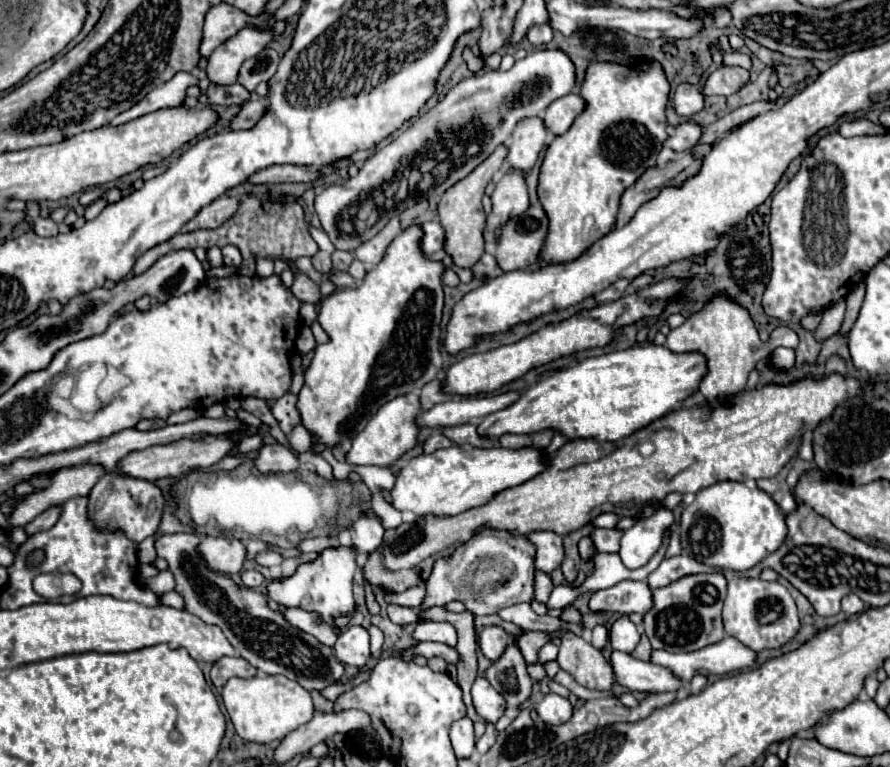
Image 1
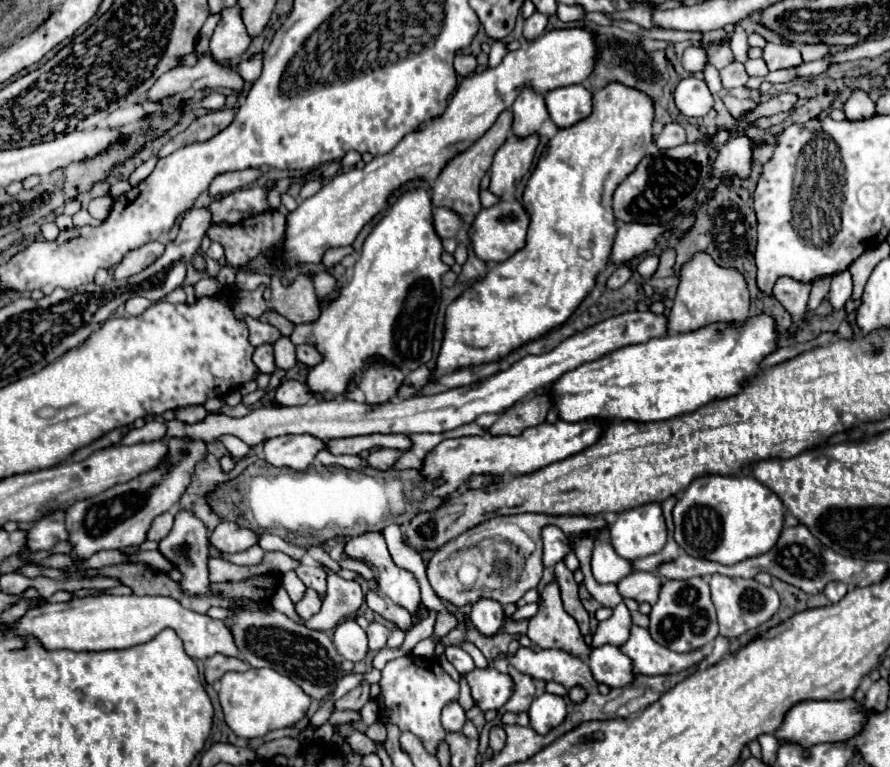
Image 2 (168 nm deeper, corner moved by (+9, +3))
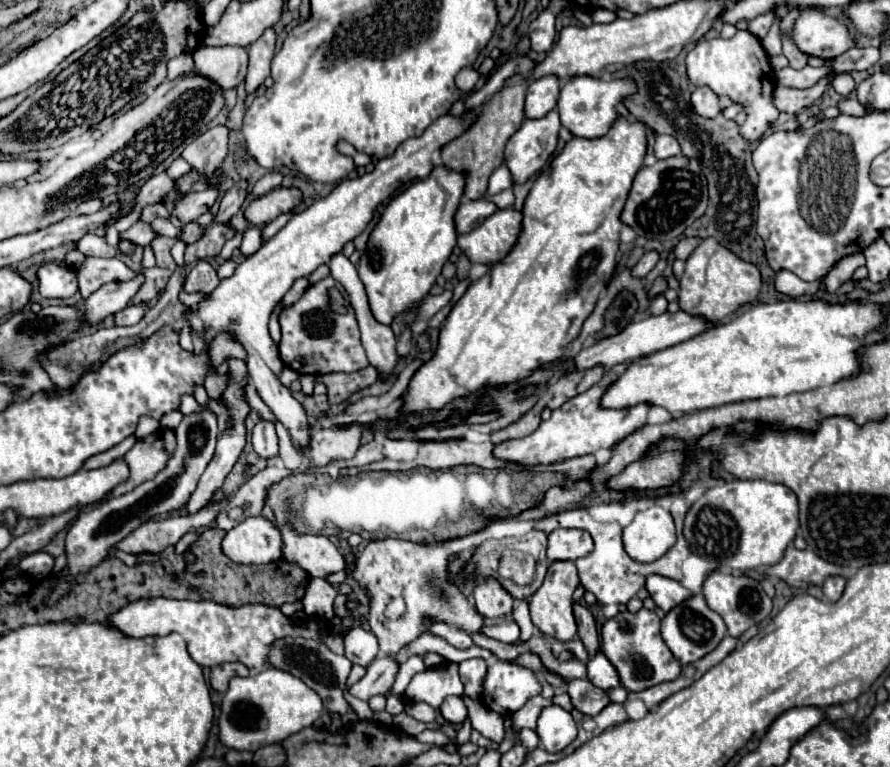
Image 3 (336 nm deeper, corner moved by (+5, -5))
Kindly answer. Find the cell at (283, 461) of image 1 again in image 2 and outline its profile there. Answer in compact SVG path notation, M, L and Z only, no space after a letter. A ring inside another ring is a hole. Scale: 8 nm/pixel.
M284 435L264 441L264 459L274 467L308 469L324 441L312 435Z

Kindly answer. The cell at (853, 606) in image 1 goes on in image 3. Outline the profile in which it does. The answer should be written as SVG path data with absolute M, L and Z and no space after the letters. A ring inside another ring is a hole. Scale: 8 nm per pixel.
M830 575L822 583L822 591L828 597L828 601L838 601L844 587L846 587L846 579L842 575Z

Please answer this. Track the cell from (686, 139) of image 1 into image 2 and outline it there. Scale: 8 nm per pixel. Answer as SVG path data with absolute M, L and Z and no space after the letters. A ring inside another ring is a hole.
M668 123L664 127L664 131L656 137L658 149L670 149L670 147L678 147L682 143L686 143L686 131L678 123Z

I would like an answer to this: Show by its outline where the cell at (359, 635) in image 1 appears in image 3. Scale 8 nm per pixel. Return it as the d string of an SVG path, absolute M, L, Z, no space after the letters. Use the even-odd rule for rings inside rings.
M354 627L344 635L344 645L346 645L346 657L354 665L368 667L378 655L376 635L370 631L364 631L360 627Z

